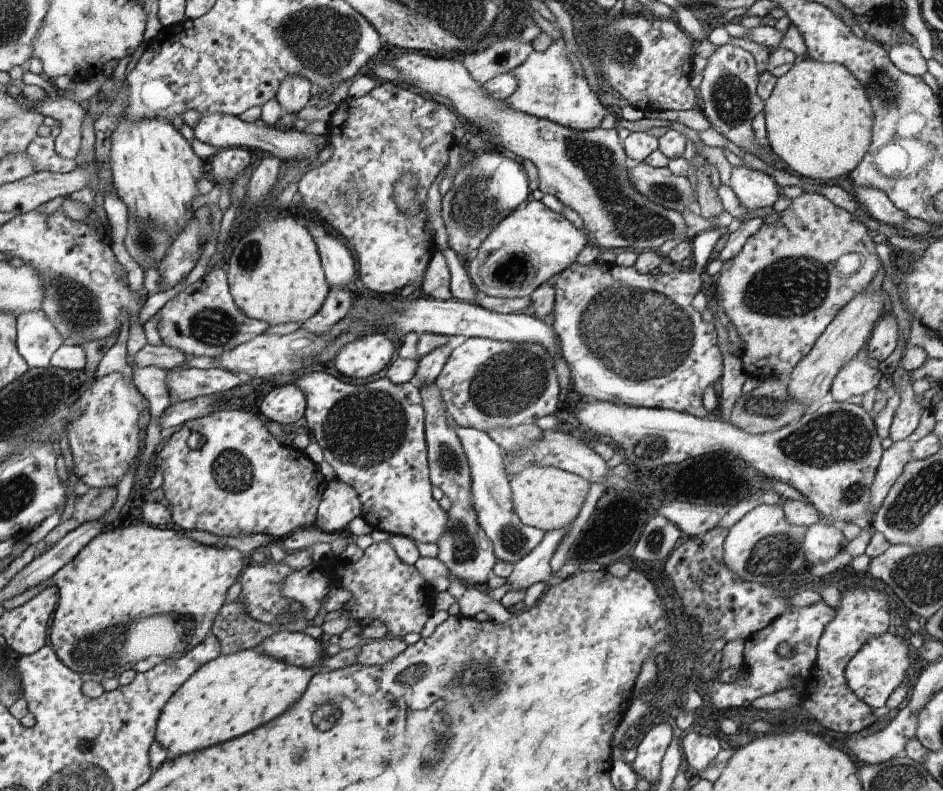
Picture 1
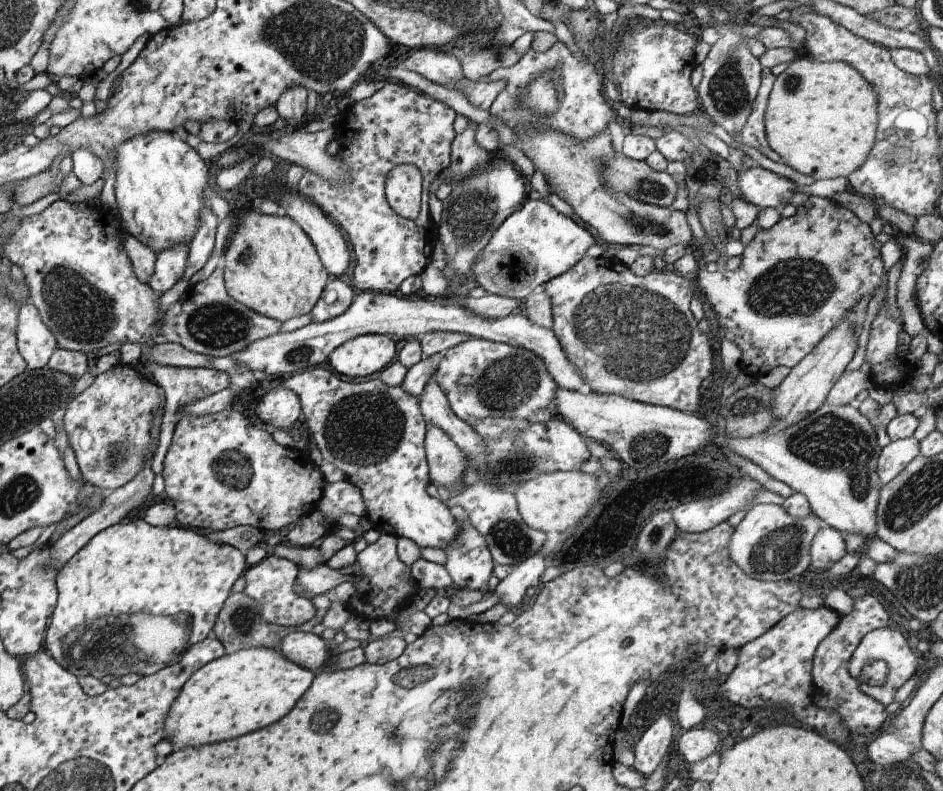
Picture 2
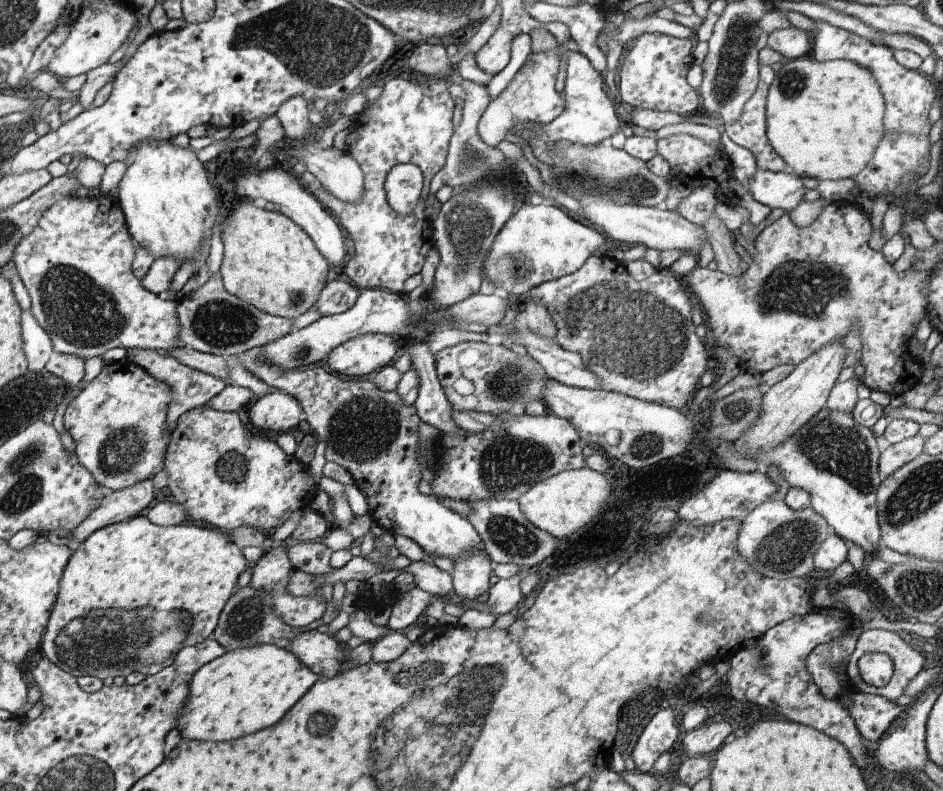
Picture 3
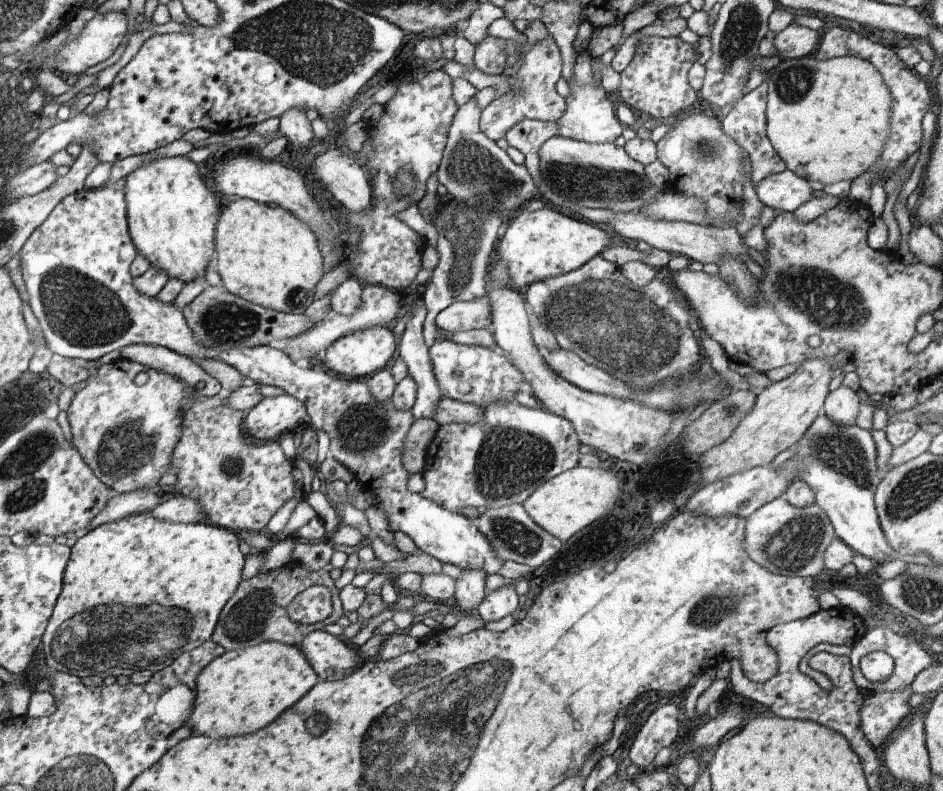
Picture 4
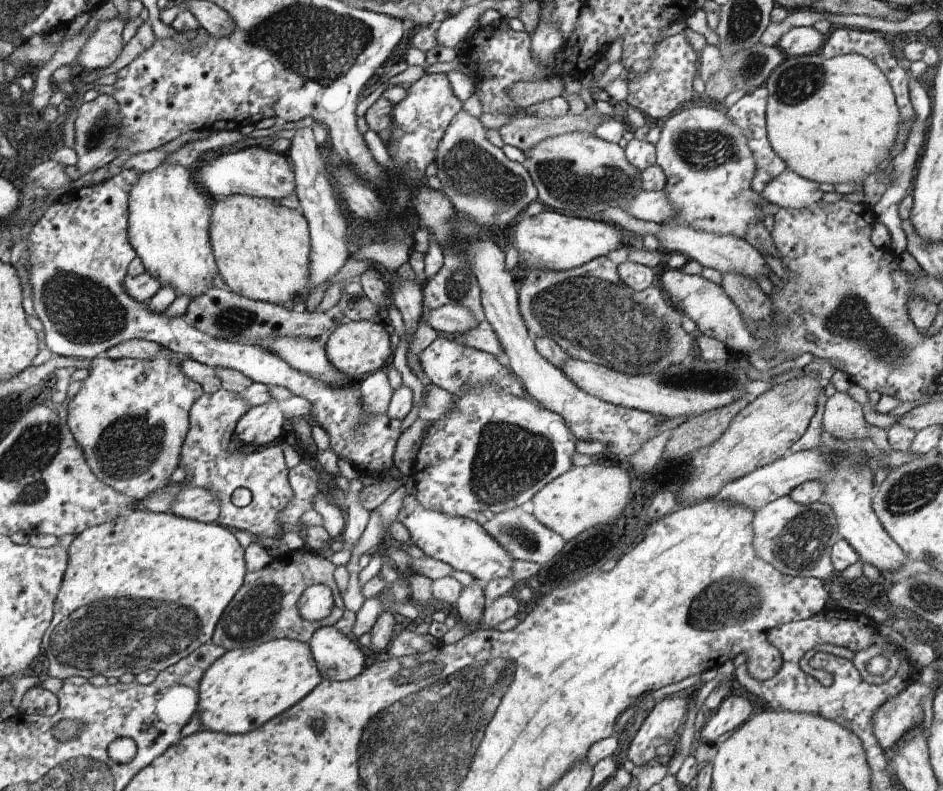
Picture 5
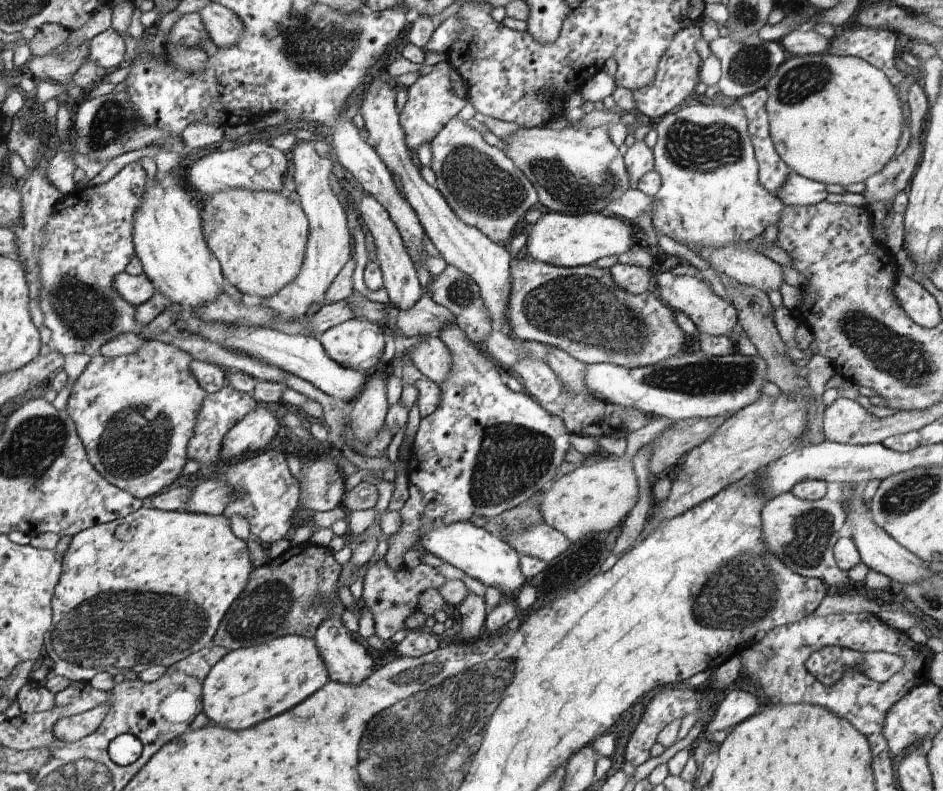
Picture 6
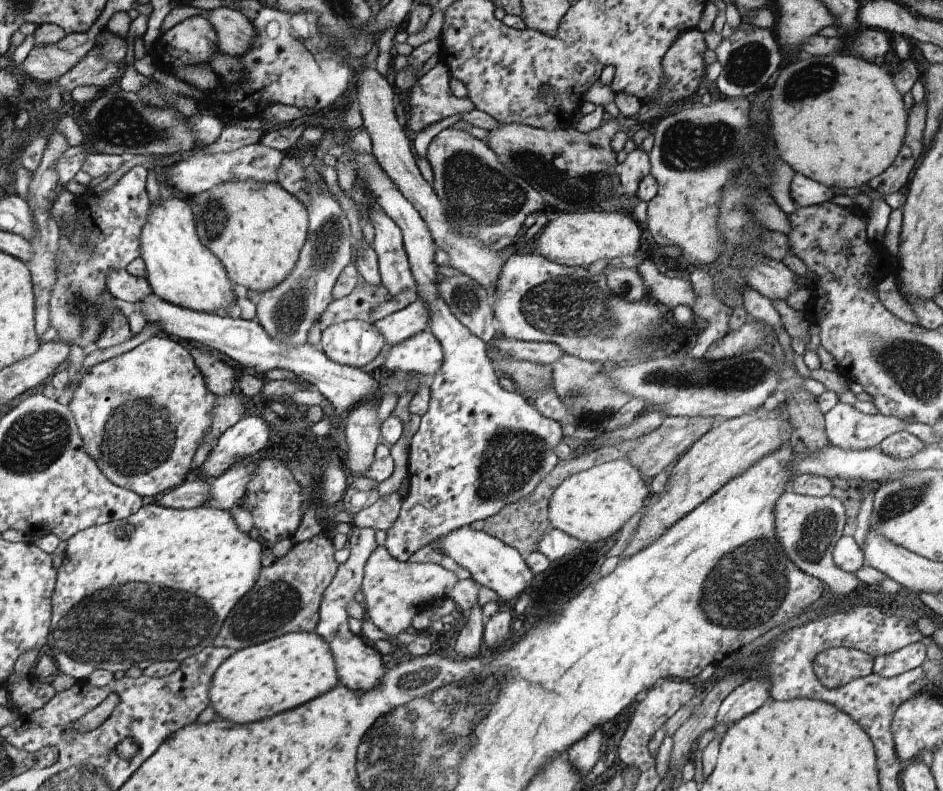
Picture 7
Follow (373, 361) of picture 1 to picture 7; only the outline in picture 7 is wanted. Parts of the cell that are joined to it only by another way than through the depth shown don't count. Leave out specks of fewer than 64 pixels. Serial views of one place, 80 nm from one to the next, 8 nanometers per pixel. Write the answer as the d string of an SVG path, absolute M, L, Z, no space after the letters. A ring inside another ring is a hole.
M356 319L326 327L322 331L320 348L331 361L360 368L378 356L384 341L374 324Z

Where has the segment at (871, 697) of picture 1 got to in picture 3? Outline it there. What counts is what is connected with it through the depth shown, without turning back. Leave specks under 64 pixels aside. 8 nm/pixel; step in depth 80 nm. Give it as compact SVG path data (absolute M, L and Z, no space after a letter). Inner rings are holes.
M866 629L858 637L855 649L849 656L849 663L847 664L847 677L850 683L856 690L862 693L870 693L875 695L884 695L888 700L896 701L906 690L906 686L910 684L910 680L914 678L922 669L924 669L924 662L926 659L922 656L922 652L914 650L910 645L906 644L898 634L882 629ZM868 653L886 653L890 655L893 660L893 675L890 682L883 687L875 687L866 684L859 673L858 661L861 656Z

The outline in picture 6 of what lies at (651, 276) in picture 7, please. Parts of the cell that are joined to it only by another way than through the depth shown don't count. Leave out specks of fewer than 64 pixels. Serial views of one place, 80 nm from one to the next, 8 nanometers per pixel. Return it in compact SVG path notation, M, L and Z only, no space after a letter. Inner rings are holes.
M648 270L650 277L656 280L656 288L660 299L675 312L685 312L696 325L700 333L707 332L710 335L724 335L729 338L732 330L737 325L737 310L728 302L721 300L713 290L695 277L689 275L673 276L670 271L652 272Z

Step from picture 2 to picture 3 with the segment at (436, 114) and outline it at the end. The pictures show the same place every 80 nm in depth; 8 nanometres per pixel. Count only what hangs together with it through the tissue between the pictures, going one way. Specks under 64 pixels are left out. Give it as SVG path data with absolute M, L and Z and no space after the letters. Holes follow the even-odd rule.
M436 77L424 78L421 82L405 78L395 78L387 82L384 92L378 100L367 102L364 110L358 114L356 122L351 126L359 134L357 142L348 147L348 154L354 157L362 169L365 180L363 198L358 203L345 203L329 193L321 182L310 172L306 171L301 177L301 185L308 189L330 212L334 218L340 220L340 224L346 228L354 240L354 256L347 258L343 266L342 276L363 289L381 288L393 293L399 293L404 288L404 282L418 274L424 264L424 256L435 243L433 239L433 223L424 218L424 200L429 195L430 181L444 168L447 162L448 142L452 138L452 114L454 114L454 100L448 94L446 86L436 88L444 80L436 80ZM398 163L412 163L422 171L423 189L421 197L411 213L401 215L394 212L387 201L385 180L394 165Z

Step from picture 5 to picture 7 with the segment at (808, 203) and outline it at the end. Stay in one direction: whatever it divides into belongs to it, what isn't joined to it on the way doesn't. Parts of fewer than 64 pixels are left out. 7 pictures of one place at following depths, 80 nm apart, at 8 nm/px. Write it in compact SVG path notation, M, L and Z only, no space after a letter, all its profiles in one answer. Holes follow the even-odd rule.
M796 173L792 179L790 194L798 208L819 205L840 195L835 193L832 187L813 181L800 173Z

